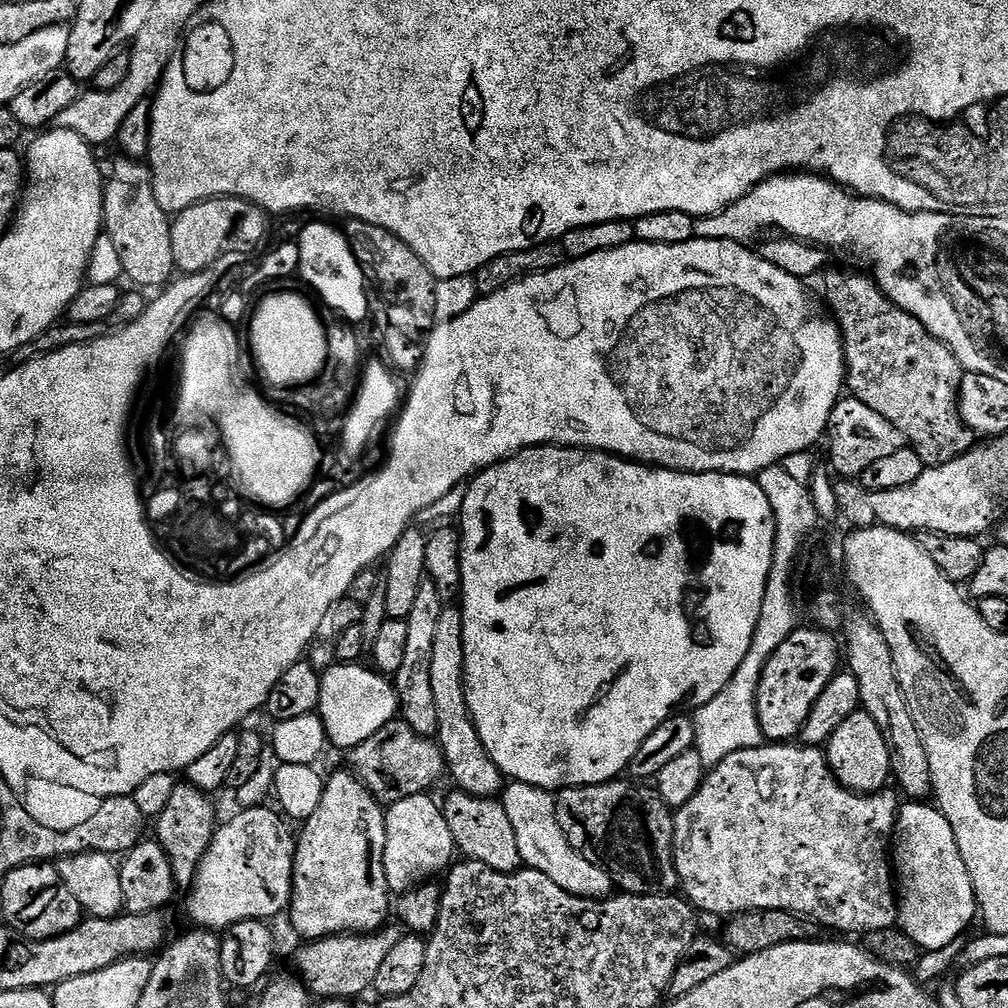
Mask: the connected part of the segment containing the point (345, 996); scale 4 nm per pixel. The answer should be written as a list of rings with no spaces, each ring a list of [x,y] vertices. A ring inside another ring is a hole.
[[[385,926],[375,932],[325,936],[322,940],[305,943],[305,948],[296,956],[295,975],[313,997],[351,1001],[352,996],[360,996],[375,985],[382,961],[400,941],[402,932],[399,927],[396,928]]]

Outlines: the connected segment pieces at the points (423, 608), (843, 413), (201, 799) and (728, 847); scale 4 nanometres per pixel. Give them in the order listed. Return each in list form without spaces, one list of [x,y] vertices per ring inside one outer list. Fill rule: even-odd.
[[[424,579],[422,586],[418,586],[414,607],[410,609],[406,620],[406,655],[394,677],[396,696],[400,699],[399,715],[410,726],[410,730],[425,738],[435,737],[438,730],[438,709],[434,703],[434,689],[430,682],[430,661],[434,655],[438,618],[442,618],[442,610],[445,607],[446,602],[438,594],[438,586],[434,586],[432,580]]]
[[[841,398],[836,401],[828,419],[826,444],[827,440],[828,456],[832,459],[831,471],[840,478],[859,478],[866,466],[894,454],[894,450],[906,447],[904,435],[893,424],[886,422],[886,418],[878,414],[878,410],[870,410],[866,402],[855,398]]]
[[[187,782],[177,783],[174,794],[170,797],[166,810],[155,817],[155,839],[164,847],[164,853],[168,855],[168,861],[172,867],[172,878],[177,885],[191,886],[196,880],[196,871],[206,854],[208,847],[212,845],[212,835],[217,830],[216,808],[212,805],[213,797],[209,793],[198,790]]]
[[[765,742],[759,748],[738,750],[715,765],[705,775],[702,786],[690,802],[686,802],[674,812],[674,862],[676,878],[683,895],[693,908],[712,916],[731,918],[744,912],[765,912],[766,910],[786,910],[797,912],[799,916],[819,922],[825,929],[837,928],[840,932],[877,932],[898,924],[898,893],[894,887],[894,868],[890,863],[890,845],[896,830],[896,814],[901,801],[896,800],[895,791],[881,790],[861,794],[843,788],[830,770],[827,755],[819,747],[801,746],[796,742]]]

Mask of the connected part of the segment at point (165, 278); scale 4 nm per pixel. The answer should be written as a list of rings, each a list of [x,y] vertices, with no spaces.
[[[120,158],[113,166],[112,177],[107,177],[104,186],[104,228],[122,257],[124,276],[136,283],[133,285],[160,290],[173,279],[177,266],[174,246],[170,246],[172,220],[154,198],[152,169],[147,163]]]

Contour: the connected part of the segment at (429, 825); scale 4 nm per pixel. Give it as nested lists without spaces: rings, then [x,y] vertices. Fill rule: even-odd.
[[[428,794],[402,798],[387,809],[384,818],[386,822],[384,865],[389,893],[409,892],[410,889],[431,881],[440,871],[443,873],[457,855],[458,849],[450,834],[450,826],[446,826],[443,807],[437,801],[435,804],[432,798]]]

